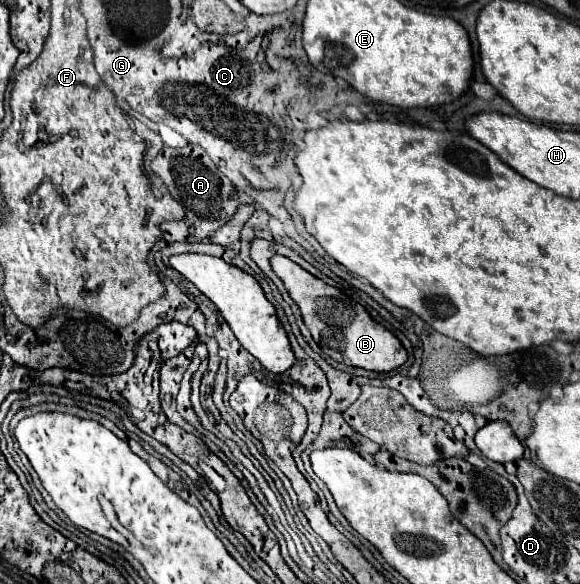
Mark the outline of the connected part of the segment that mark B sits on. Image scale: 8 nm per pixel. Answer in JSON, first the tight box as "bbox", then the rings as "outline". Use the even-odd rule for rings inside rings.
{"bbox":[270,255,408,373],"outline":[[[274,255],[270,263],[274,273],[282,279],[284,287],[288,289],[290,297],[298,303],[302,311],[302,319],[310,329],[314,341],[322,347],[322,351],[330,359],[344,365],[360,367],[366,371],[376,371],[376,373],[390,373],[408,359],[408,353],[400,343],[400,339],[392,335],[386,327],[376,323],[360,303],[354,303],[352,299],[348,299],[348,305],[346,305],[344,293],[326,285],[322,279],[314,277],[312,273],[308,273],[306,269],[302,269],[300,265],[296,265],[294,261],[282,255]],[[346,307],[348,307],[348,315],[344,315]]]}

